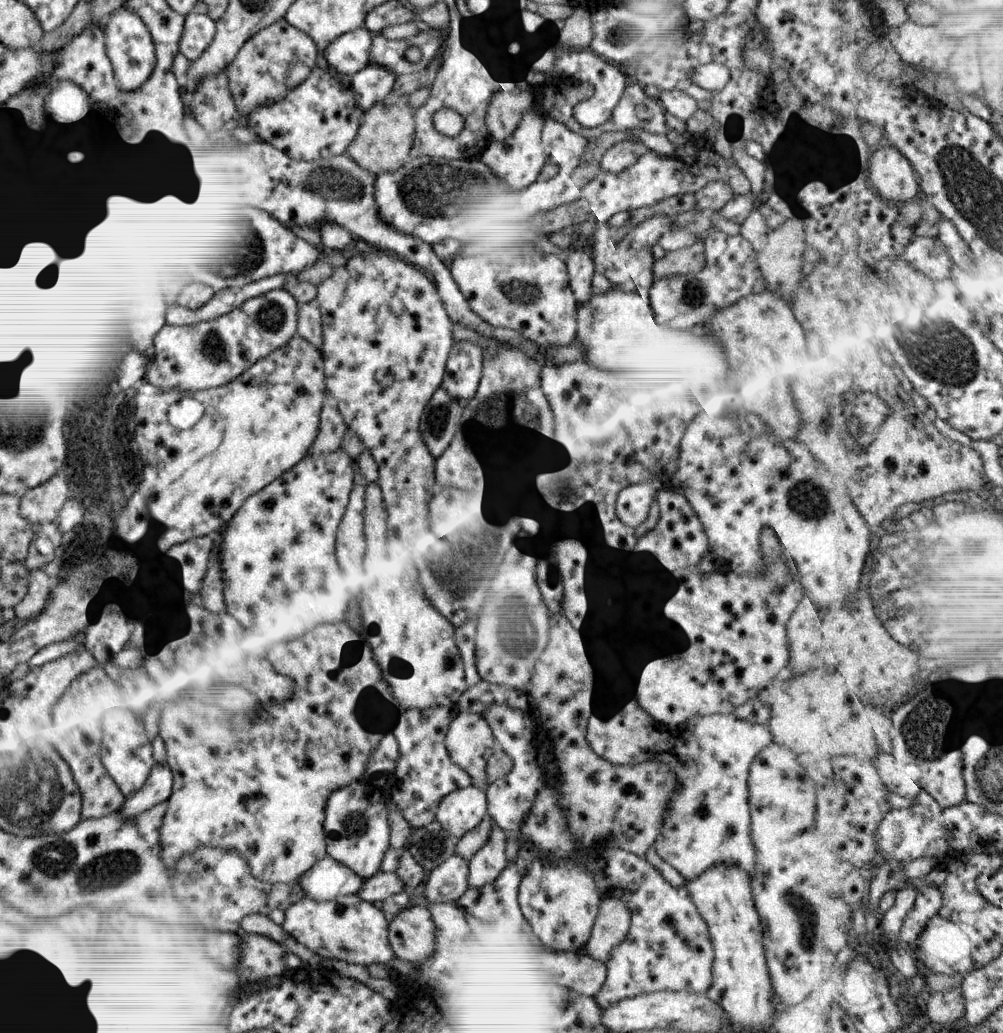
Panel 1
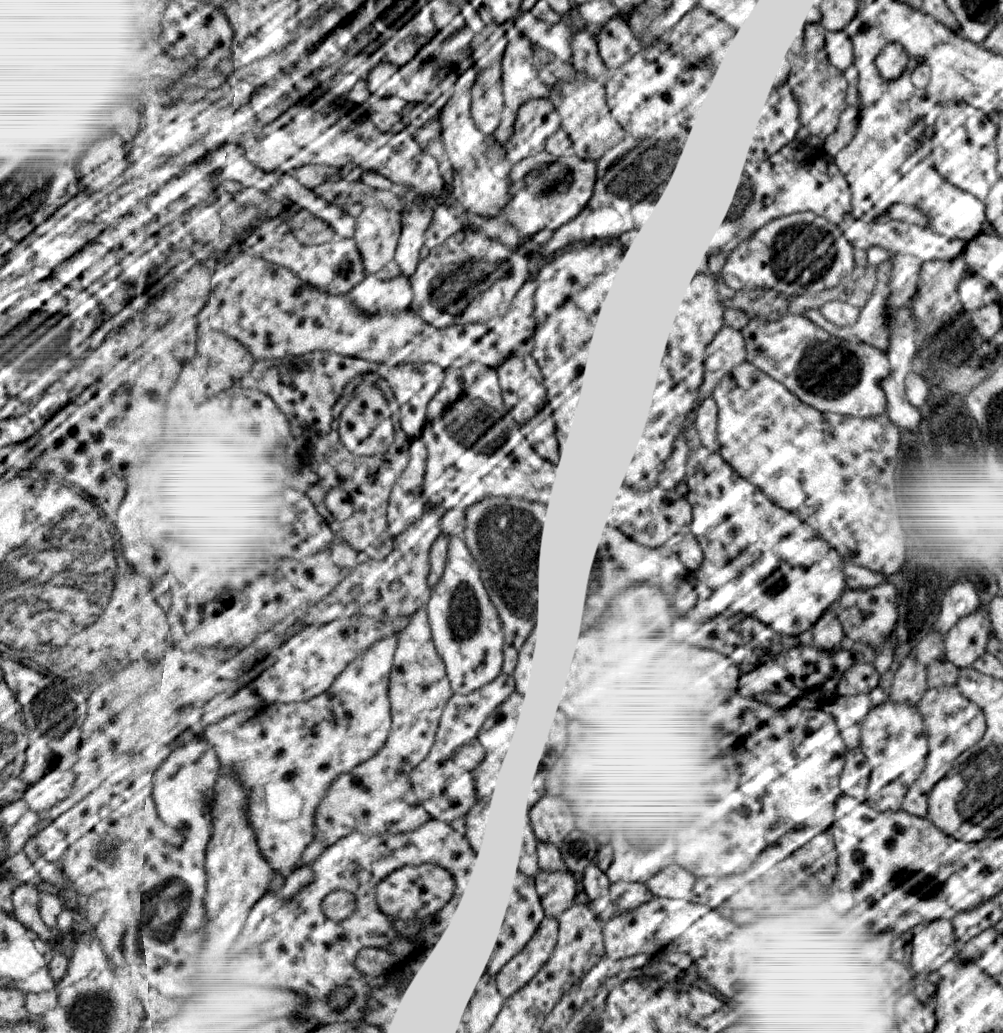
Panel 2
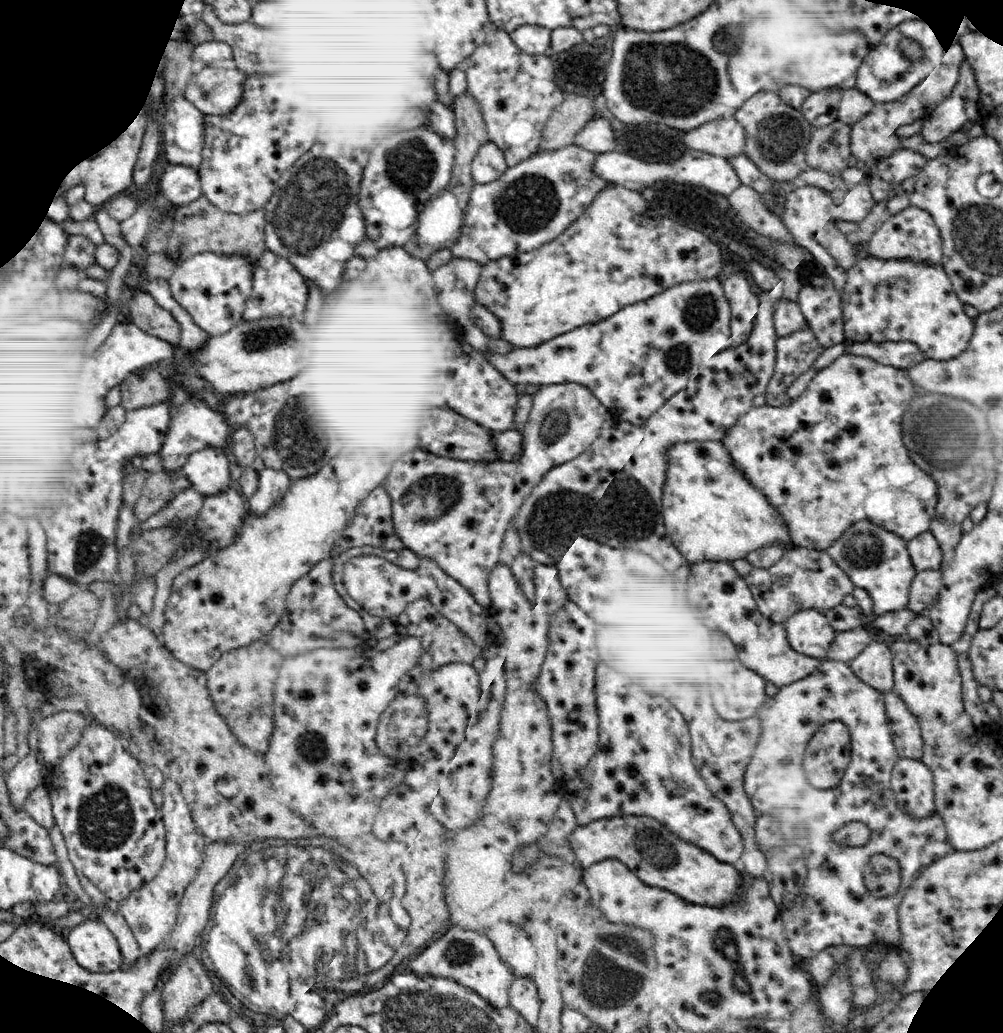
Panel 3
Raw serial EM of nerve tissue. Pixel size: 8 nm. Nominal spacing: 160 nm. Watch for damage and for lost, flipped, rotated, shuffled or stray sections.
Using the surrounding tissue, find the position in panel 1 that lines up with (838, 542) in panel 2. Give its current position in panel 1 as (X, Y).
(199, 526)

